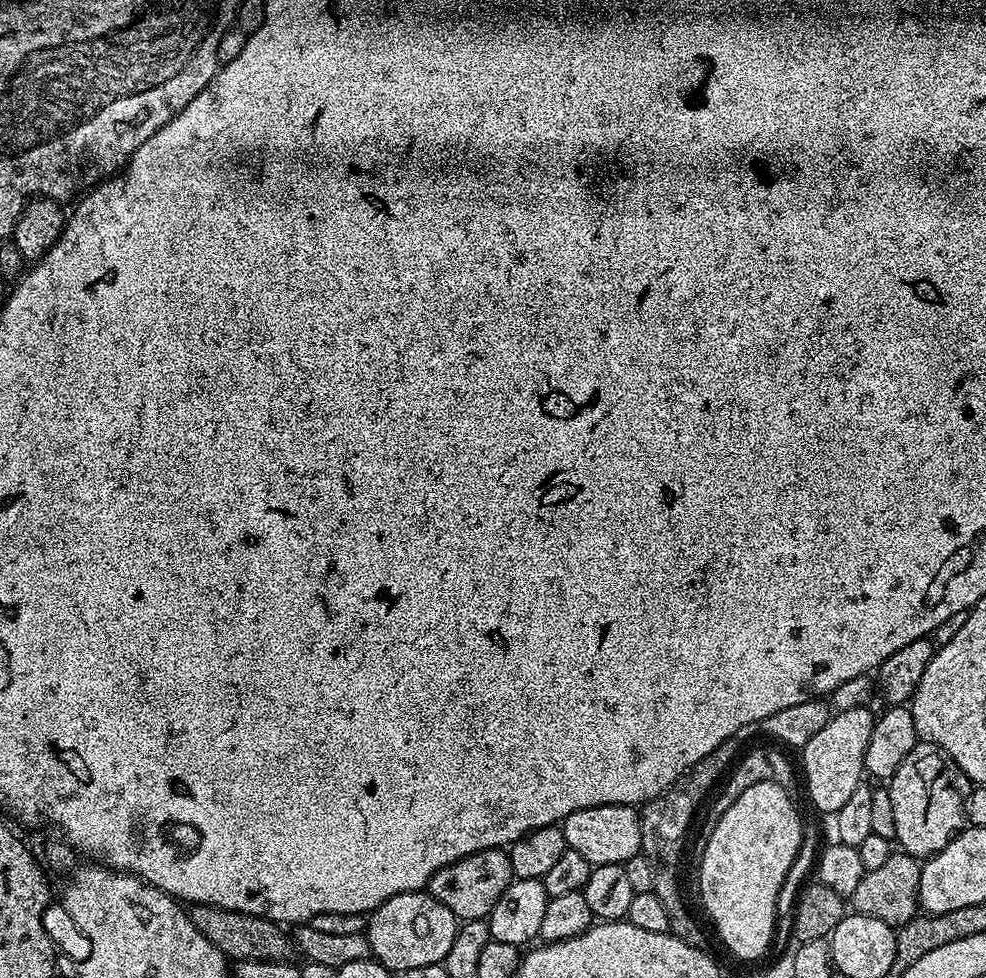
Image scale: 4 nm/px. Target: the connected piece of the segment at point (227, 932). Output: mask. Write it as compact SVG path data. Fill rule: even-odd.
M213 904L191 905L190 915L198 934L214 942L218 950L232 962L288 962L296 948L293 939L283 933L281 925L254 914L242 914L234 910L222 910Z

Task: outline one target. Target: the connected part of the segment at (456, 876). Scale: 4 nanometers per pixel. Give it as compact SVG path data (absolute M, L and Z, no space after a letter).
M491 848L476 852L436 872L429 880L428 891L442 901L444 906L449 907L458 920L485 919L492 912L498 898L508 889L513 878L507 851Z

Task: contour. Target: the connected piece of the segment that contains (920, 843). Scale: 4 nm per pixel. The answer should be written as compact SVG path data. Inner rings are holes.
M916 743L886 787L894 805L895 843L908 855L936 856L965 827L964 801L968 798L970 781L938 746Z

